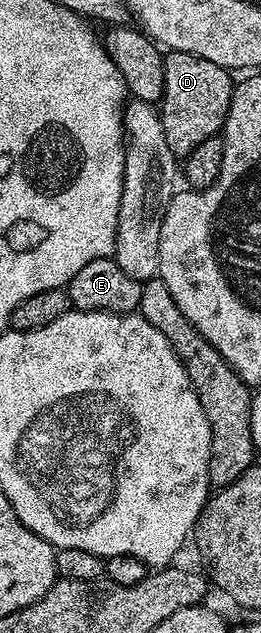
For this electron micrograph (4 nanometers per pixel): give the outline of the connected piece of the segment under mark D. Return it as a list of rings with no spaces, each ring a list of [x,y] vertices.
[[[168,52],[163,59],[165,67],[165,91],[161,102],[161,116],[165,127],[165,143],[169,143],[169,151],[175,153],[176,158],[186,159],[193,147],[205,143],[205,139],[216,136],[227,121],[227,113],[231,110],[231,96],[235,94],[236,82],[231,81],[232,74],[208,59],[197,55]]]

